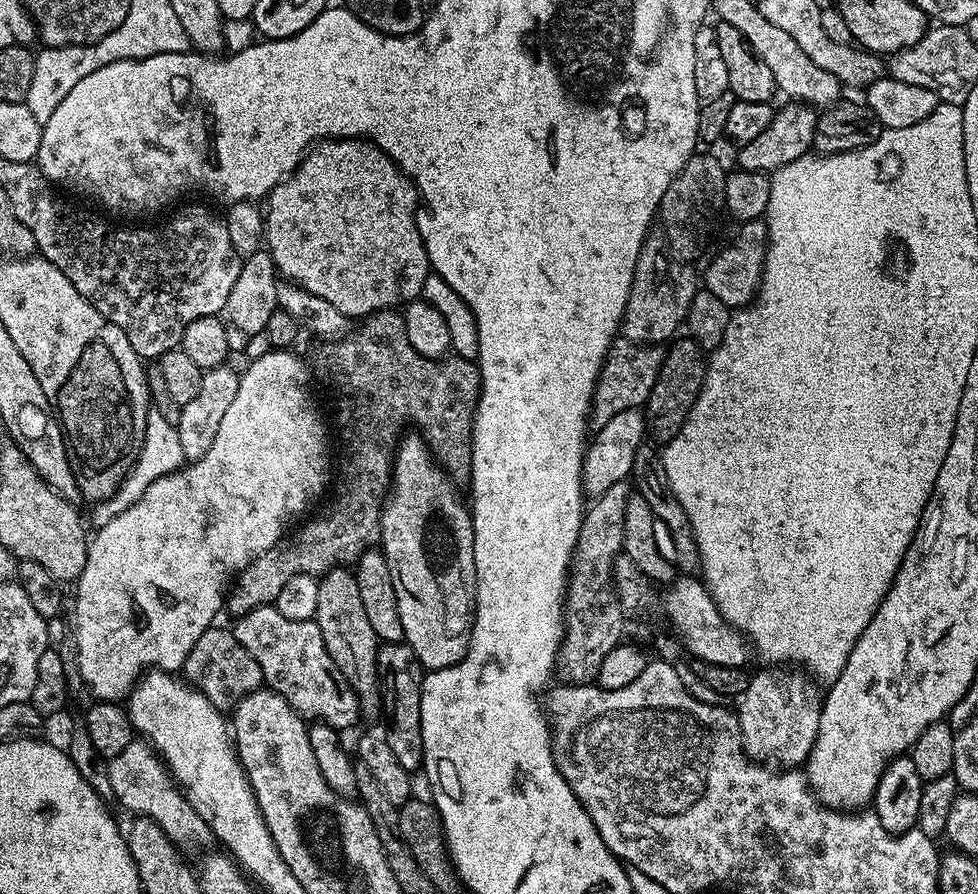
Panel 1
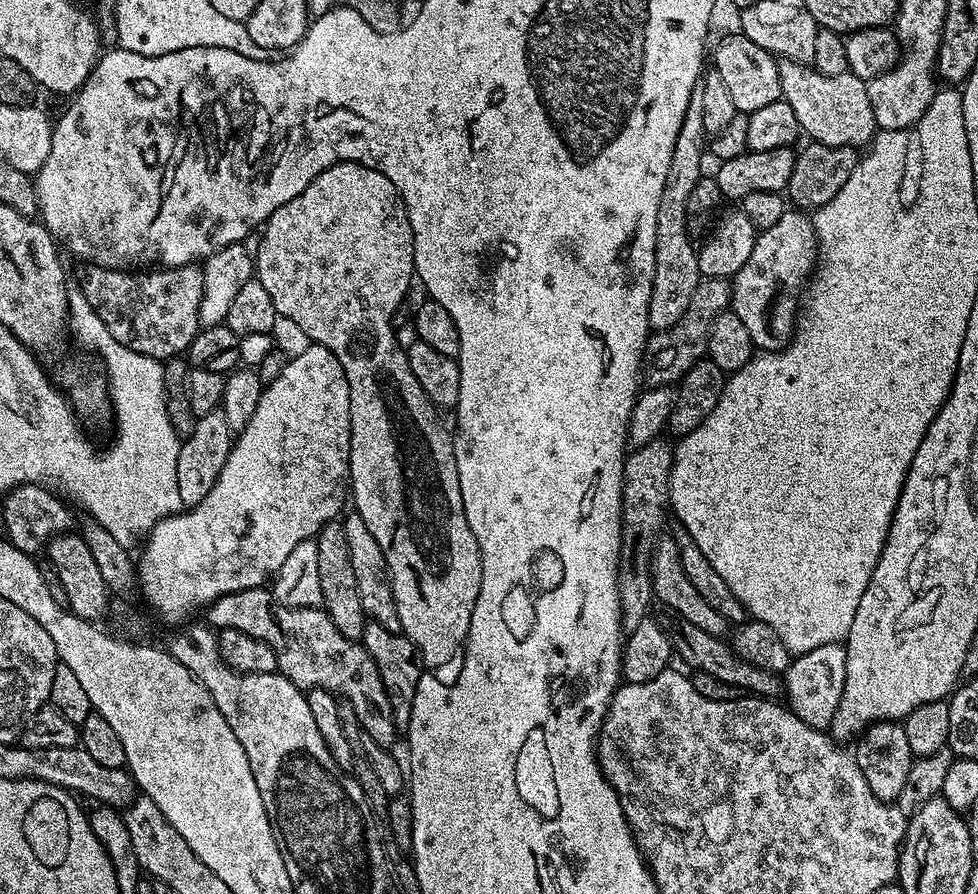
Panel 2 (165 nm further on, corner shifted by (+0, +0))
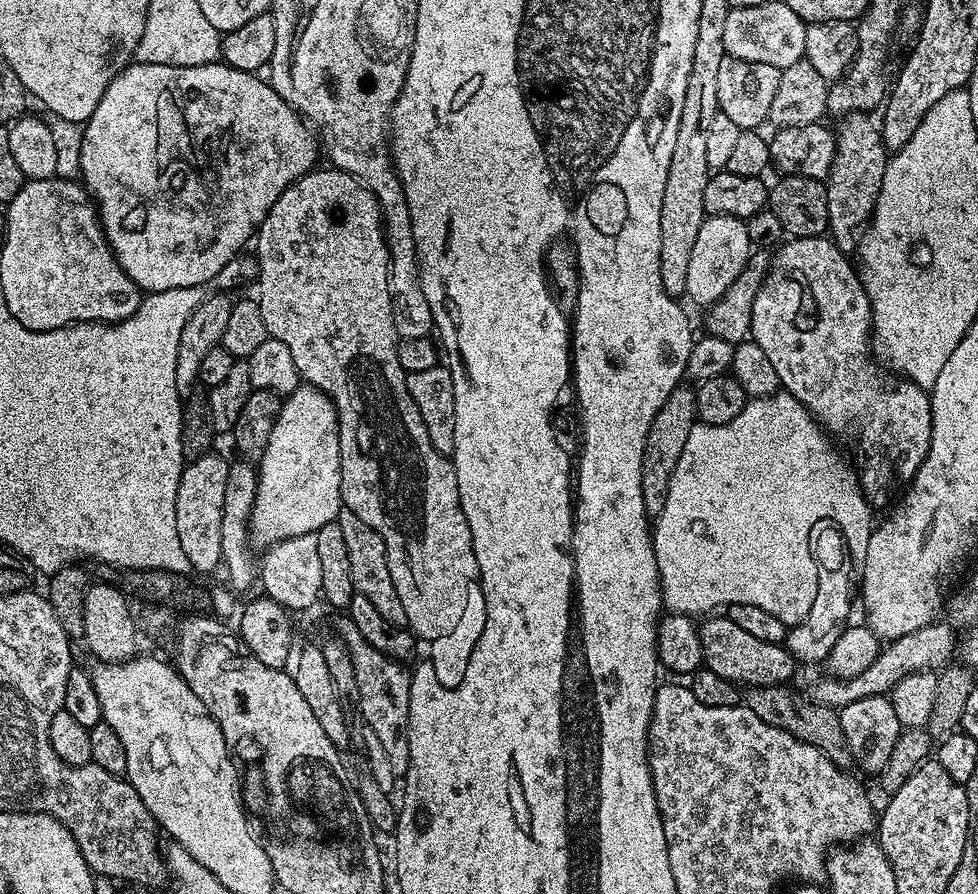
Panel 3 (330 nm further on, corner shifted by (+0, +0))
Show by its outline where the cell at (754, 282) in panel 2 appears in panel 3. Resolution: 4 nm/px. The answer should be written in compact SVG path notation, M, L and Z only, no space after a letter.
M827 235L798 236L781 243L771 257L768 265L768 273L758 290L758 298L754 298L751 339L755 340L758 346L762 346L766 358L770 358L770 363L774 365L774 374L778 374L778 378L780 379L781 389L789 392L794 398L798 398L798 402L802 402L804 409L811 414L812 419L824 429L825 433L831 434L833 437L845 436L846 439L852 440L853 446L856 447L854 467L860 478L860 489L864 491L864 496L868 499L868 503L872 505L873 509L880 510L880 508L884 507L884 509L887 509L897 499L898 493L901 490L907 489L908 485L912 483L918 466L922 466L922 462L930 450L932 398L925 389L920 388L914 382L893 374L891 371L885 370L878 363L877 357L870 347L872 311L870 310L868 295L864 289L864 283L860 280L859 271L854 267L853 261L851 264L848 259L849 257L841 252L836 241Z

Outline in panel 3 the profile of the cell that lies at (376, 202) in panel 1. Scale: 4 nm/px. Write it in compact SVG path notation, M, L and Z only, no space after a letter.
M320 166L308 173L301 180L295 180L280 195L278 202L270 206L266 218L260 223L254 237L254 255L260 274L260 296L258 303L262 310L262 322L266 322L266 330L271 339L283 342L294 357L294 366L300 372L301 381L322 390L334 402L338 430L340 431L340 503L349 508L370 530L378 530L386 542L386 558L390 566L390 578L394 578L394 590L398 590L398 598L402 598L402 606L406 609L408 627L421 641L428 643L427 659L432 661L436 681L444 688L459 688L466 678L466 666L470 666L470 654L476 648L478 638L484 632L486 610L481 606L480 571L474 558L470 526L466 522L466 514L462 514L462 502L458 498L458 478L449 457L434 450L434 442L430 442L430 434L426 434L426 422L422 422L422 414L418 414L418 406L414 406L414 398L410 398L408 378L404 367L398 362L398 337L396 323L392 313L392 277L388 258L388 242L384 235L384 213L380 211L380 203L375 194L360 183L355 176L341 172L339 168Z

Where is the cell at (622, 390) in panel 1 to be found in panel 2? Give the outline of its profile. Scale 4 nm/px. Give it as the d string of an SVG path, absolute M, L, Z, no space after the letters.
M709 276L701 279L698 290L694 290L694 298L690 298L690 306L672 328L661 332L653 331L648 337L642 361L642 376L647 387L658 388L677 381L699 360L705 359L708 350L708 335L717 312L723 312L732 303L731 283L723 276Z

